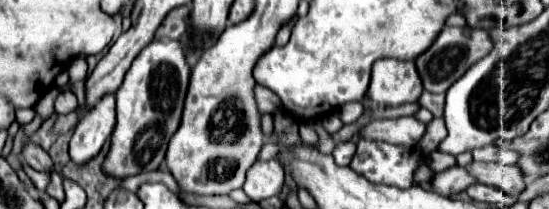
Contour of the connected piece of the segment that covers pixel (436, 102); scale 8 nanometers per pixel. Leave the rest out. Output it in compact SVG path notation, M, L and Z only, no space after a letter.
M424 91L420 95L420 105L426 107L434 117L442 117L442 113L444 113L444 95L434 95L434 93Z

